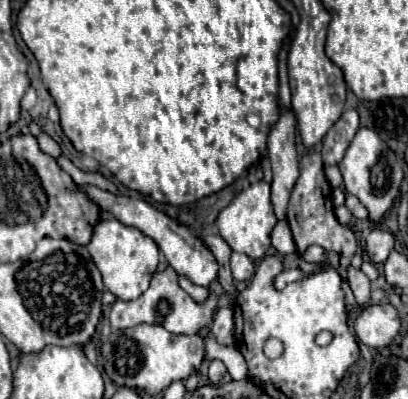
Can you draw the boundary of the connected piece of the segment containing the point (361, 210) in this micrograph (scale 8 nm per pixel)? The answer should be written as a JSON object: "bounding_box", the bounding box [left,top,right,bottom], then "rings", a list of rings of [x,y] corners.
{"bounding_box":[345,195,367,219],"rings":[[[347,195],[347,199],[345,199],[345,207],[353,213],[353,217],[357,217],[357,219],[365,219],[367,217],[367,213],[365,213],[365,207],[353,197],[353,195]]]}

